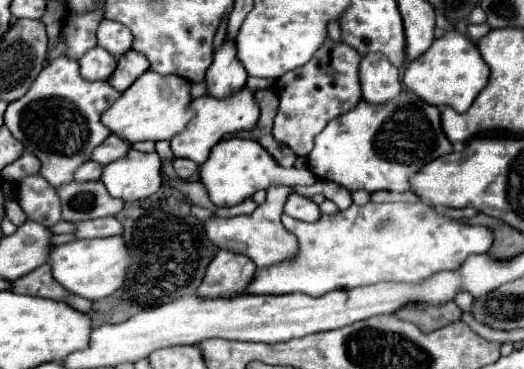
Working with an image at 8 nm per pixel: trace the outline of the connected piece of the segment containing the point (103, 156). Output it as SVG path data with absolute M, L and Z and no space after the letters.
M109 135L93 153L91 153L91 161L97 161L101 165L107 165L123 155L127 155L129 151L129 143L125 139L119 139L117 135Z

